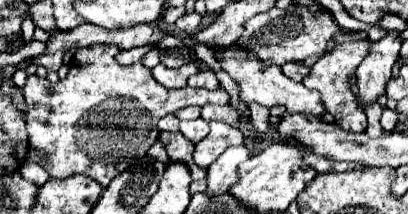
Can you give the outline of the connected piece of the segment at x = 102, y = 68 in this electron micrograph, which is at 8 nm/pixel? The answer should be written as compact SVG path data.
M90 45L82 47L74 55L74 63L70 63L70 73L66 79L60 79L58 83L50 83L46 77L30 75L22 93L24 101L28 105L26 111L26 129L30 147L44 153L46 165L44 169L52 179L66 179L74 173L84 173L98 181L102 187L106 187L118 173L132 167L136 161L146 157L146 151L154 145L158 139L158 121L168 115L176 113L182 107L188 105L200 105L206 103L220 103L226 105L230 95L224 89L206 91L206 89L166 89L152 77L150 69L146 69L142 63L134 65L118 65L116 63L116 45Z

